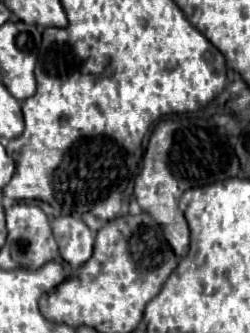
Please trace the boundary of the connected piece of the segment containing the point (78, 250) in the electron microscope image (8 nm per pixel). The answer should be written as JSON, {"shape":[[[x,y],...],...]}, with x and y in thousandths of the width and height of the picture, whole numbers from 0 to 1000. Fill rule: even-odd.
{"shape":[[[236,649],[204,667],[236,757],[292,805],[332,799],[372,763],[372,703],[324,655]]]}

